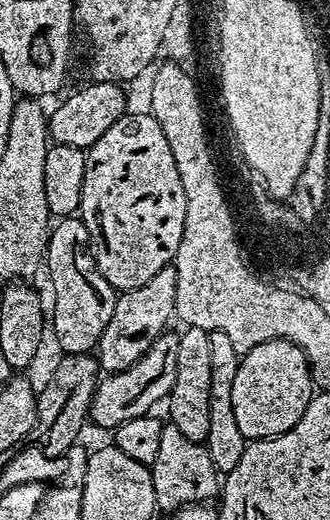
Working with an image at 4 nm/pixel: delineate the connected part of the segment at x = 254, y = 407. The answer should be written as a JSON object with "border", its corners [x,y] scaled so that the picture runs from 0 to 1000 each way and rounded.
{"border":[[[815,654],[779,662],[761,677],[742,679],[724,690],[721,710],[703,727],[703,788],[715,796],[715,815],[727,819],[727,835],[745,838],[748,848],[809,846],[818,838],[845,838],[876,831],[921,796],[921,788],[945,767],[945,725],[939,721],[939,694],[924,677],[882,654]]]}

